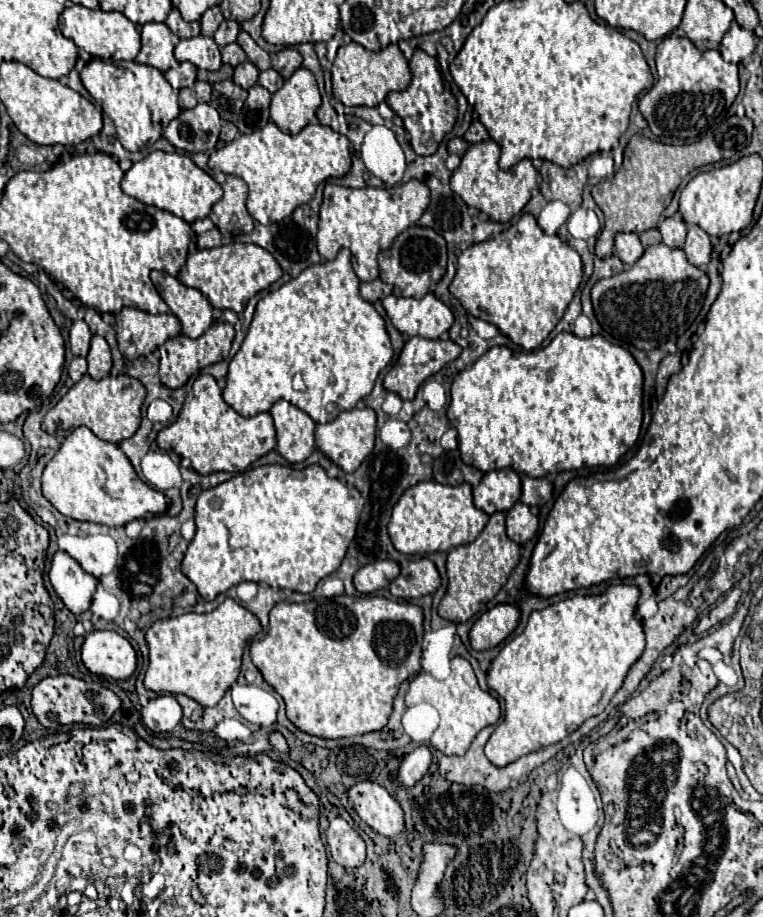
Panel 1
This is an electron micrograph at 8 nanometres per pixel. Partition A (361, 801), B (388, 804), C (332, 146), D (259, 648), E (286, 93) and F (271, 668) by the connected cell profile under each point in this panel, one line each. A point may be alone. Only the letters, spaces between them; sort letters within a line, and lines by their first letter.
A B
C
D F
E

